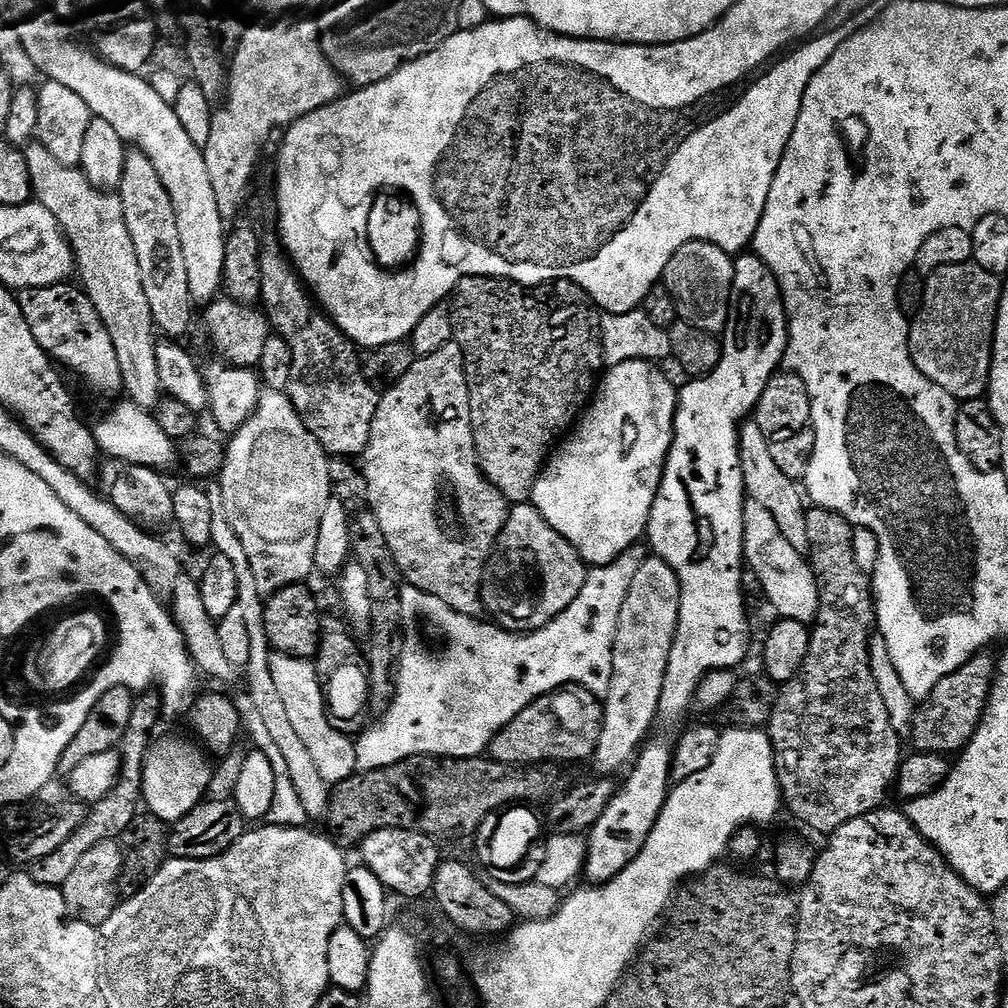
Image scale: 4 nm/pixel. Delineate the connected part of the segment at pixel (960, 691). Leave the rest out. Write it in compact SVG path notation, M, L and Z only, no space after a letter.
M981 654L970 658L954 674L946 674L934 690L917 707L912 735L911 746L917 752L933 752L939 756L959 754L974 738L978 726L984 717L988 705L988 696L992 693L992 682L996 679L997 661Z

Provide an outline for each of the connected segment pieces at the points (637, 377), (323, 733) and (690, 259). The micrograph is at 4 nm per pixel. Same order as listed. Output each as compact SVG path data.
M647 360L611 365L603 373L594 399L579 417L578 423L551 453L532 491L530 502L538 514L542 514L542 518L546 518L546 522L550 522L550 526L554 526L554 530L558 530L558 534L562 534L562 538L578 550L589 566L614 562L618 554L625 552L647 533L648 519L660 492L668 451L674 438L678 399L677 385L672 385L656 368L659 367Z
M276 652L270 662L274 684L278 686L278 694L282 694L282 702L286 702L286 712L290 714L290 722L294 730L306 742L310 756L318 762L318 770L322 778L329 782L339 782L356 775L356 745L353 737L346 732L339 732L329 713L326 703L326 688L322 676L316 673L312 660L303 660L285 652Z
M691 240L676 251L670 262L666 262L662 282L674 298L679 319L698 326L698 330L720 334L728 325L735 273L733 257L725 249L708 240Z

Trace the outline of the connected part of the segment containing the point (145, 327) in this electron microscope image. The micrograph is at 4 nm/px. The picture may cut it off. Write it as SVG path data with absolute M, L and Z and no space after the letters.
M29 143L23 154L30 170L35 203L46 206L46 210L54 214L72 248L78 276L80 272L79 287L89 296L109 330L118 354L123 395L140 408L155 409L162 399L156 353L158 329L143 290L138 256L126 228L123 202L115 191L95 188L79 167L62 166L62 162L58 162L58 158L54 158L42 143Z

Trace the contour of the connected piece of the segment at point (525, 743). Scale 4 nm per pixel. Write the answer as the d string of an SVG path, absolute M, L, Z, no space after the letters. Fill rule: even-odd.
M579 686L561 688L547 696L540 696L530 706L526 706L522 714L514 716L493 738L490 756L503 764L521 766L549 762L564 765L576 764L579 760L591 761L596 755L603 725L604 706L601 697Z

